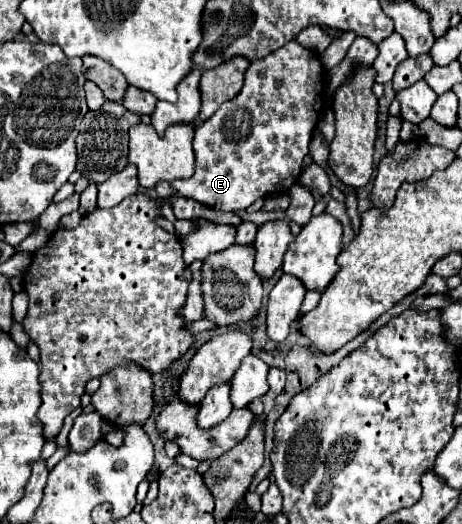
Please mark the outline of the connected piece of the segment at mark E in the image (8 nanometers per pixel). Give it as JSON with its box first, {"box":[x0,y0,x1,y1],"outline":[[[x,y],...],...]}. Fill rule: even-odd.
{"box":[171,40,323,210],"outline":[[[297,40],[287,42],[279,50],[261,60],[253,60],[245,72],[241,92],[221,104],[221,108],[195,126],[195,174],[189,180],[173,182],[171,186],[185,198],[193,198],[215,210],[245,210],[257,198],[289,190],[301,174],[303,158],[309,152],[309,142],[323,110],[323,66],[319,56],[301,46]]]}

